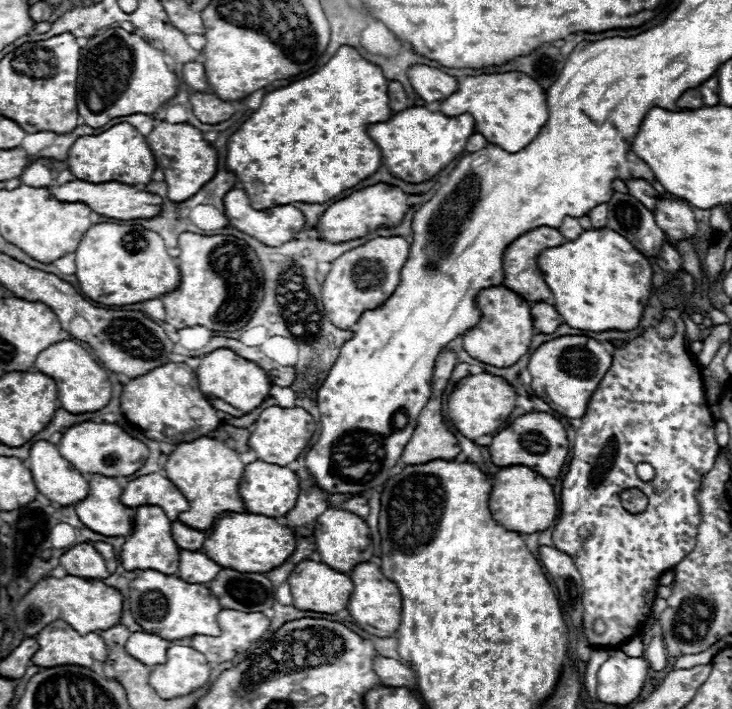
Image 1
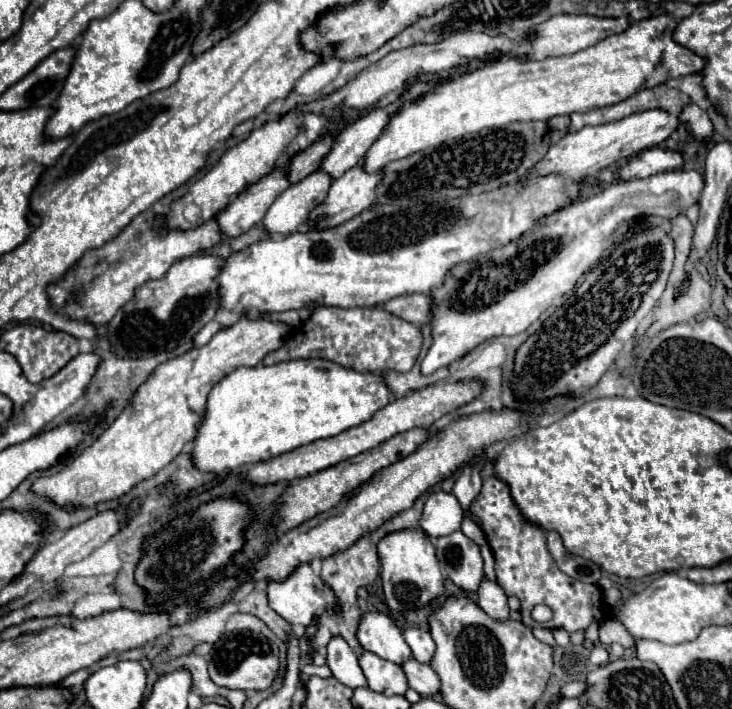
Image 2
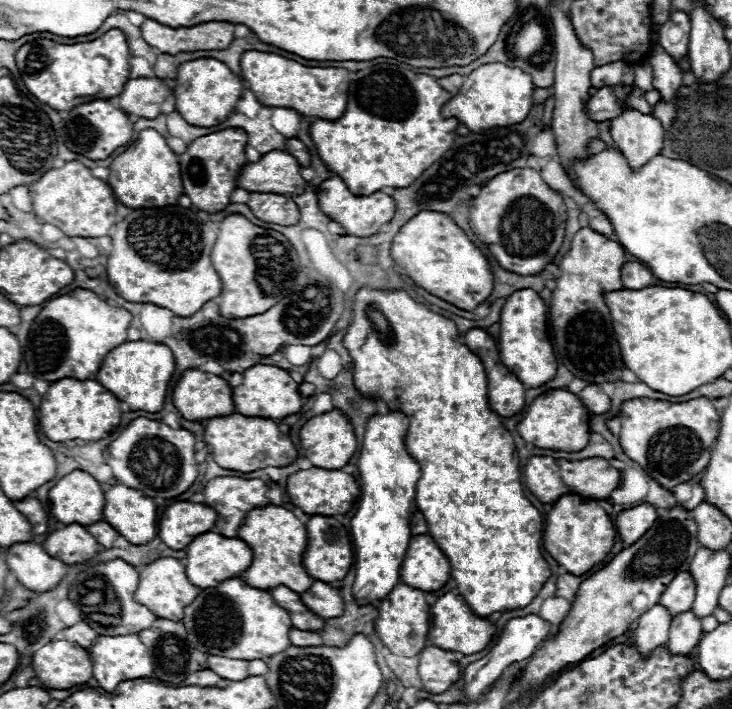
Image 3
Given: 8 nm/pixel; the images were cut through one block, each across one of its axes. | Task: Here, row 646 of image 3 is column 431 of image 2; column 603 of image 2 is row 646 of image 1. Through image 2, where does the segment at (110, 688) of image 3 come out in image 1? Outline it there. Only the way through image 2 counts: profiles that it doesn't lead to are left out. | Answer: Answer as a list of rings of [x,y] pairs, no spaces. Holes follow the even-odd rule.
[[[68,624],[46,626],[36,640],[40,650],[32,656],[32,664],[42,668],[60,664],[80,664],[82,668],[90,668],[94,662],[104,664],[104,660],[108,660],[108,646],[96,632],[80,636]]]

